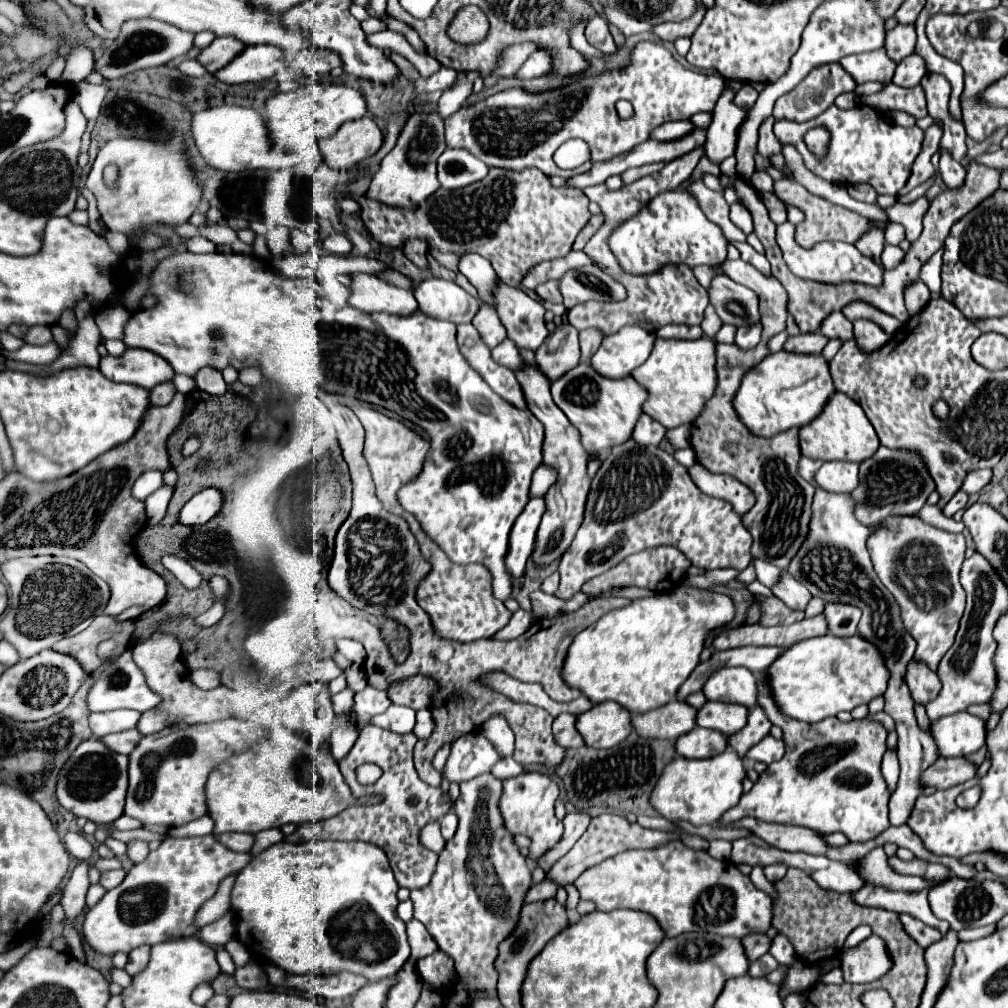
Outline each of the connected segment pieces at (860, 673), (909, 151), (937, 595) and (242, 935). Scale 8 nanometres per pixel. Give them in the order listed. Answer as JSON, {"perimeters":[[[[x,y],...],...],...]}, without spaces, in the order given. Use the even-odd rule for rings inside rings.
{"perimeters":[[[[825,634],[803,640],[787,648],[765,674],[779,712],[807,724],[837,716],[841,710],[853,710],[859,704],[869,704],[871,698],[885,692],[889,680],[883,654],[859,634],[851,638]]],[[[857,104],[851,110],[839,110],[837,106],[829,106],[823,114],[803,124],[791,122],[791,120],[777,120],[773,130],[779,142],[795,146],[803,156],[805,166],[817,176],[821,176],[823,180],[839,182],[843,186],[871,184],[877,190],[877,194],[897,194],[907,184],[907,178],[911,174],[911,164],[919,154],[921,140],[923,140],[921,128],[893,126],[887,120],[883,120],[883,116],[877,110],[865,104]],[[815,126],[825,126],[831,132],[829,152],[823,160],[817,160],[815,156],[811,156],[811,152],[805,152],[803,136],[809,128],[815,128]]],[[[889,516],[877,524],[877,532],[867,540],[867,550],[871,554],[877,576],[887,586],[887,590],[895,596],[901,608],[901,618],[905,628],[917,642],[915,658],[927,662],[931,670],[937,670],[939,660],[947,654],[947,650],[955,640],[955,632],[959,630],[959,620],[965,610],[965,590],[959,582],[959,568],[965,556],[963,534],[945,532],[941,528],[925,524],[917,516]]],[[[315,840],[315,842],[303,842],[303,844],[289,844],[289,842],[279,842],[263,850],[259,856],[255,856],[239,874],[235,880],[235,886],[231,890],[231,908],[235,908],[239,926],[237,926],[237,940],[249,946],[251,950],[263,954],[269,962],[277,964],[279,968],[291,972],[291,974],[335,974],[341,970],[361,974],[371,982],[395,976],[401,966],[409,958],[409,944],[407,944],[407,934],[405,934],[405,922],[397,916],[395,908],[399,904],[397,900],[397,882],[393,878],[393,872],[389,868],[389,860],[385,852],[369,842],[333,842],[333,840]]]]}

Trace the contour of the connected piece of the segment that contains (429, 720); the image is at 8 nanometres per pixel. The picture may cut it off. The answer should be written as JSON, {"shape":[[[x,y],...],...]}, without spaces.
{"shape":[[[419,710],[417,712],[417,724],[413,728],[417,738],[427,738],[427,736],[431,736],[433,730],[435,730],[435,722],[431,716],[431,710]]]}

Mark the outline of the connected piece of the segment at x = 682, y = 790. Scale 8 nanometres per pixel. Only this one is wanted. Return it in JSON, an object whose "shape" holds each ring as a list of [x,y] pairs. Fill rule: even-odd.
{"shape":[[[727,748],[719,756],[705,758],[705,760],[687,760],[677,756],[667,768],[663,770],[663,776],[659,776],[649,804],[653,810],[671,820],[671,822],[691,822],[693,826],[703,826],[703,824],[713,824],[721,818],[723,812],[733,808],[739,798],[741,798],[741,780],[745,778],[745,768],[741,758]]]}

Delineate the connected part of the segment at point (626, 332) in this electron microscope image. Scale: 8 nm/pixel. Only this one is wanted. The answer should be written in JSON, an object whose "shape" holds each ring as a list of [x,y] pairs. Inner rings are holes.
{"shape":[[[627,326],[619,332],[605,336],[599,350],[591,356],[591,366],[611,378],[623,378],[629,376],[637,366],[641,366],[653,348],[655,334]]]}

